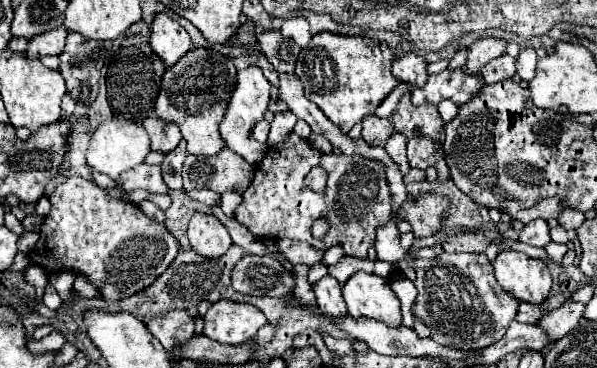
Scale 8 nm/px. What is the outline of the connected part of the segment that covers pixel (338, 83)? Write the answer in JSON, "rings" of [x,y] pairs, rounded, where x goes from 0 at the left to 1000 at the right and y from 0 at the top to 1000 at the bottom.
{"rings":[[[553,84],[529,90],[516,128],[503,139],[496,204],[509,226],[513,264],[526,274],[573,361],[583,361],[613,313],[623,313],[667,231],[657,204],[657,166],[640,149],[637,117],[616,101],[563,95]]]}

